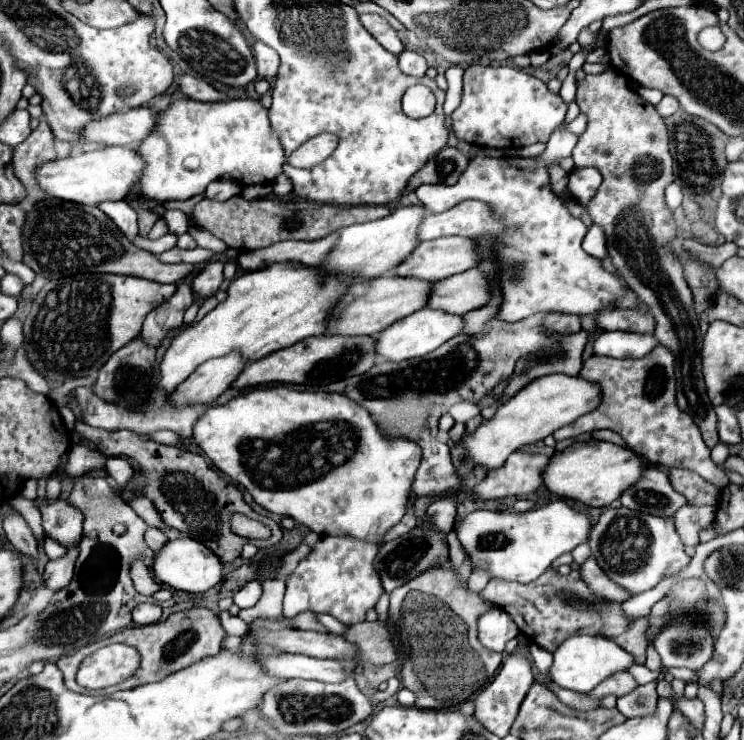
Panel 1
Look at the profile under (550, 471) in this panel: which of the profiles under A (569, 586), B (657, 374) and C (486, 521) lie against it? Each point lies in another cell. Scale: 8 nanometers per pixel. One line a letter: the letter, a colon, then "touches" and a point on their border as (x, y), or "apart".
A: apart
B: touches (637, 453)
C: touches (568, 501)

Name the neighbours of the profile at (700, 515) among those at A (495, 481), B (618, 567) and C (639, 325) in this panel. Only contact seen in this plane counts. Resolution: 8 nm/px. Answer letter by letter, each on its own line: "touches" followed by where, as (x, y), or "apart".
A: apart
B: touches (677, 533)
C: apart

